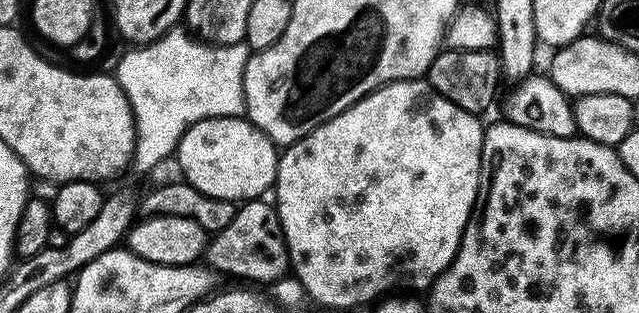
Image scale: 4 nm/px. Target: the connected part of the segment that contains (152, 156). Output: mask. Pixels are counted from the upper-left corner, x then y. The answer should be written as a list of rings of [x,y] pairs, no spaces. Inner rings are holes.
[[[187,30],[167,31],[161,39],[128,49],[132,51],[121,57],[114,70],[136,119],[134,167],[140,171],[158,166],[167,155],[169,158],[193,123],[219,115],[245,114],[244,70],[250,54],[247,42],[218,47],[200,41],[188,43],[188,39]]]

